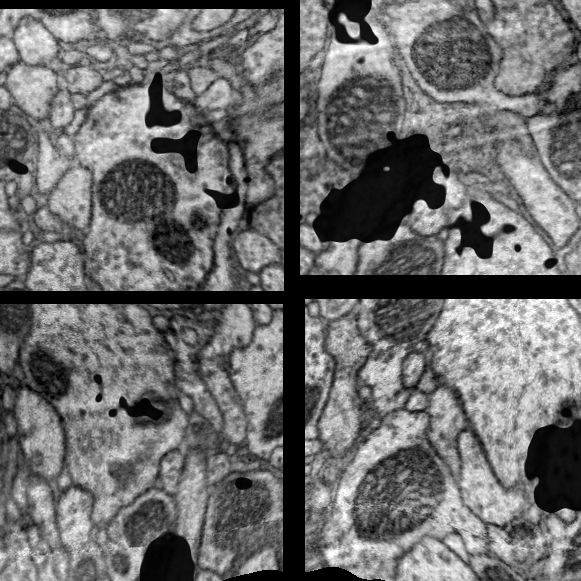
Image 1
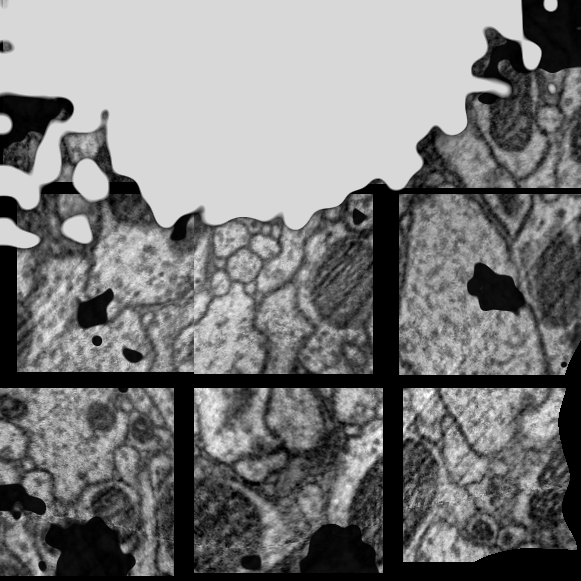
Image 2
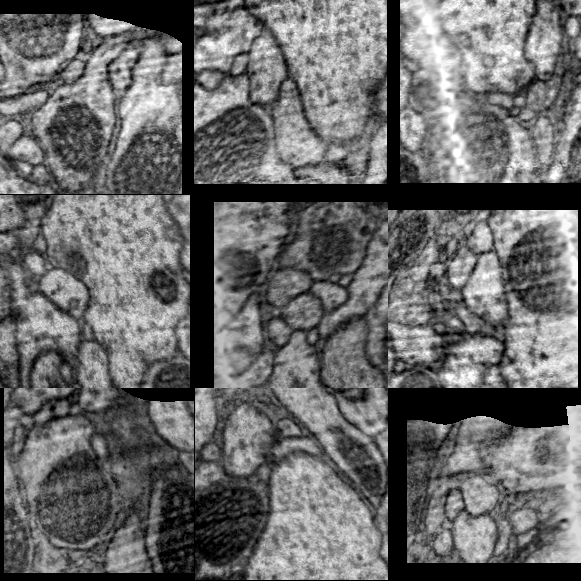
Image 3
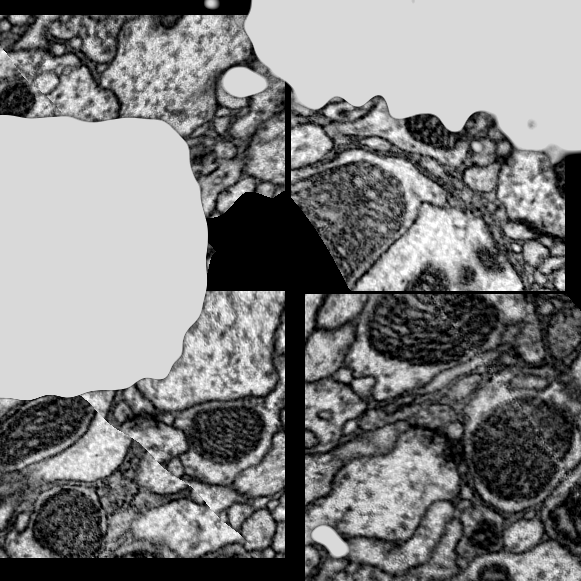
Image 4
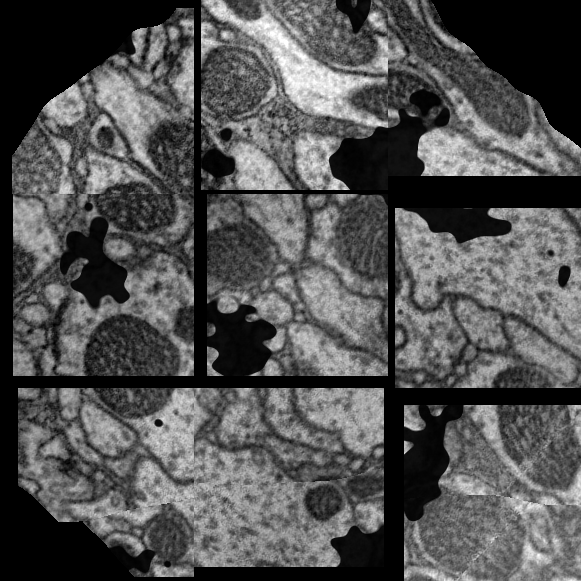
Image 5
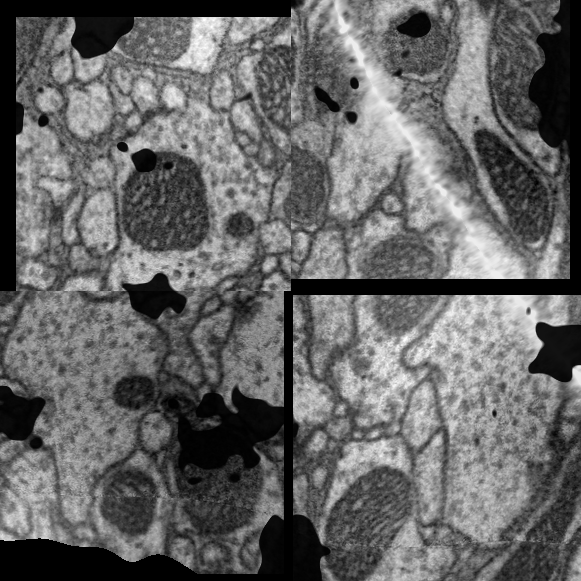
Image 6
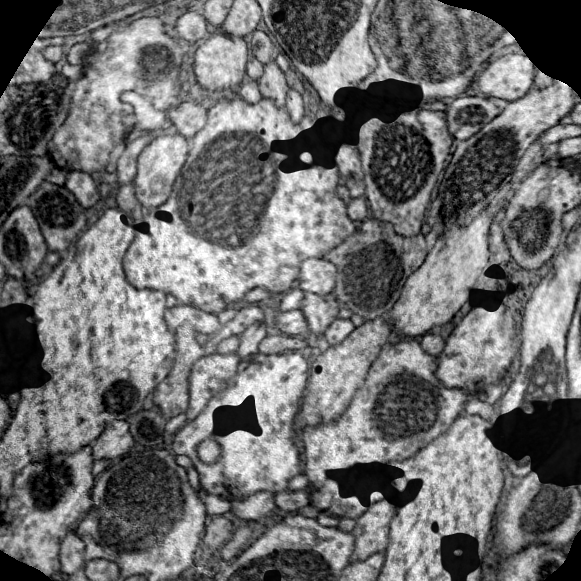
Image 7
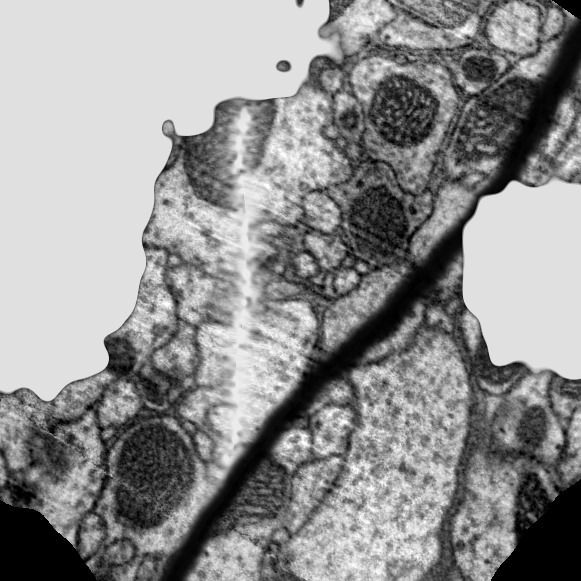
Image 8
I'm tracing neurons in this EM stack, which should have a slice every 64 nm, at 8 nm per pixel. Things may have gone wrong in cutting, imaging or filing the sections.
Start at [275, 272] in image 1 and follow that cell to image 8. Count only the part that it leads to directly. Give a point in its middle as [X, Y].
[330, 251]

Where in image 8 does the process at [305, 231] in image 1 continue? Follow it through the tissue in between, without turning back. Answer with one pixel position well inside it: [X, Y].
[345, 281]

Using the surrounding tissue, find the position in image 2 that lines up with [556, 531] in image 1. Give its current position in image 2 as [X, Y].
[526, 475]

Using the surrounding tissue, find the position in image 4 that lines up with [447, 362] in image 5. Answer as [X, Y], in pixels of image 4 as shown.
[345, 398]

